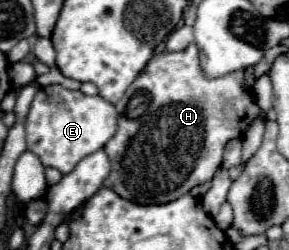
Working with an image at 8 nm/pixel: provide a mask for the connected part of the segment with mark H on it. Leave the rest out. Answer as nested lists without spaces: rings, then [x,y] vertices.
[[[189,45],[183,51],[155,53],[147,69],[137,77],[137,81],[133,81],[133,85],[129,85],[127,93],[115,105],[115,109],[119,115],[119,129],[107,141],[105,153],[109,155],[113,175],[117,177],[107,177],[103,187],[113,189],[119,197],[137,205],[163,205],[179,199],[193,187],[211,181],[215,171],[221,167],[223,147],[227,141],[233,137],[243,137],[247,127],[261,113],[255,97],[243,85],[243,71],[209,81],[201,73],[195,45]]]

